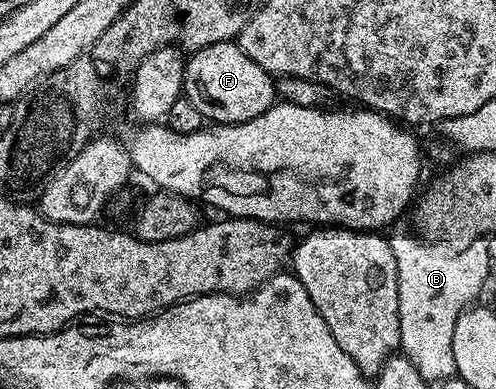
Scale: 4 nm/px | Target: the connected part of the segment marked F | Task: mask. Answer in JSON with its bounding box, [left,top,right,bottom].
[182,41,276,125]

